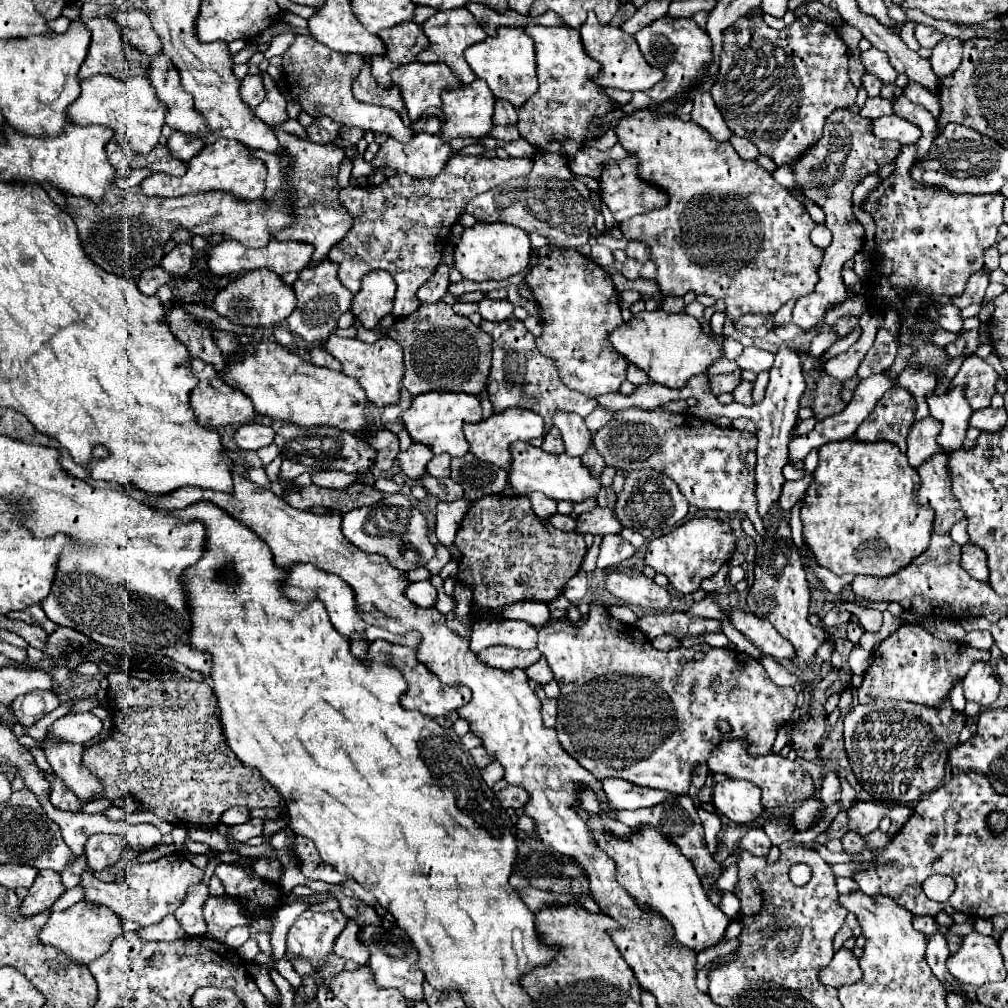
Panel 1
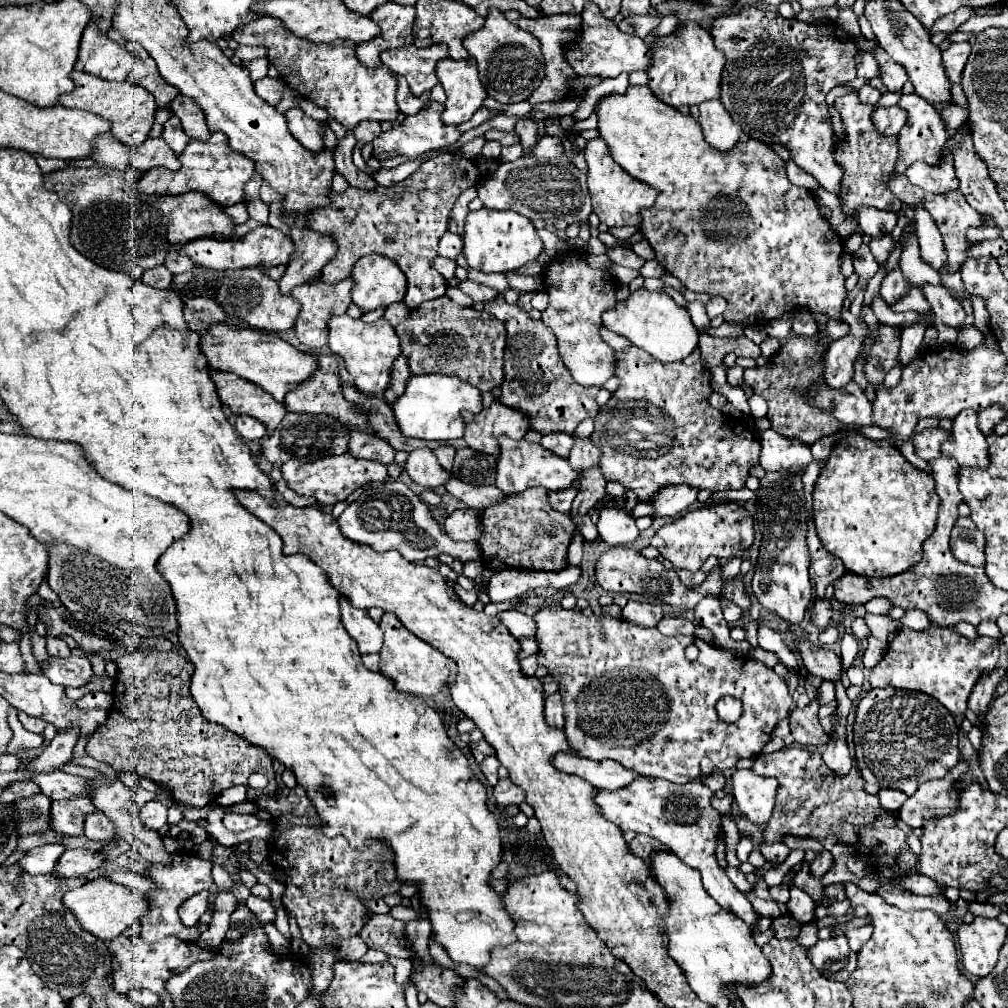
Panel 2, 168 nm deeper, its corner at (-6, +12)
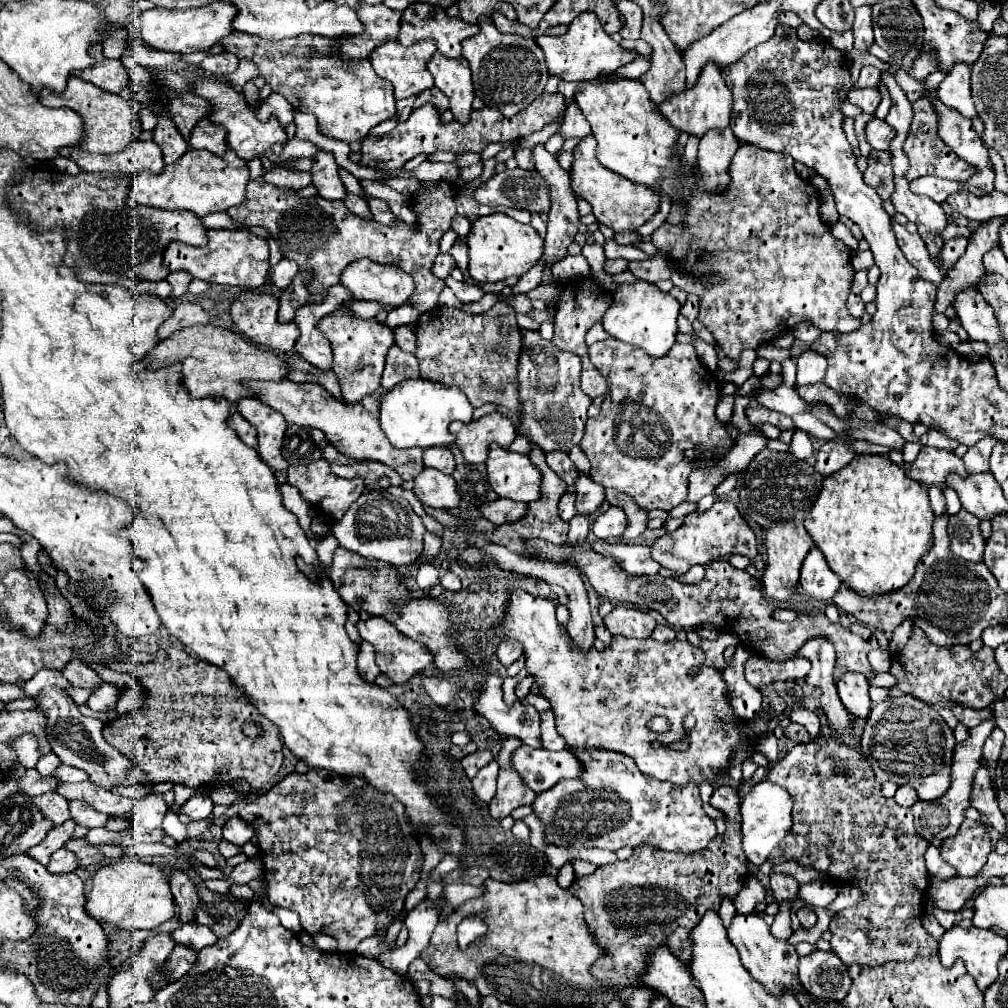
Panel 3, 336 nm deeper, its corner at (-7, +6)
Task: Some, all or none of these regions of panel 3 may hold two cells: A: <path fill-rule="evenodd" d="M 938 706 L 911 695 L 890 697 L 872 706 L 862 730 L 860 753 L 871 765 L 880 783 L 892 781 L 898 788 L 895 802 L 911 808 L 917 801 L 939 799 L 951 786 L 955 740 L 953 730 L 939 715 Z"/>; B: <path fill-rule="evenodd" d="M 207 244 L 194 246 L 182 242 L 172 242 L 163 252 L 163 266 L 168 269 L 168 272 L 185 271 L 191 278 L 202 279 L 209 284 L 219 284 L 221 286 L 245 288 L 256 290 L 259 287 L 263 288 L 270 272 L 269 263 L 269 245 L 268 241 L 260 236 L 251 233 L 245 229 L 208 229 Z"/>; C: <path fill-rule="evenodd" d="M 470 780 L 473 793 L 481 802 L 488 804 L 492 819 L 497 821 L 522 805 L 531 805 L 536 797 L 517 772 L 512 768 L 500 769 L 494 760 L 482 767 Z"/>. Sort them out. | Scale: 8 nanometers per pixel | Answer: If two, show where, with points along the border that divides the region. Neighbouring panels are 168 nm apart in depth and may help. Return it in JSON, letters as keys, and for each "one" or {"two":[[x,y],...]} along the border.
{"A":{"two":[[898,786],[901,784],[909,785],[920,799]]},"B":"one","C":{"two":[[500,769],[495,782],[495,792],[488,804]]}}

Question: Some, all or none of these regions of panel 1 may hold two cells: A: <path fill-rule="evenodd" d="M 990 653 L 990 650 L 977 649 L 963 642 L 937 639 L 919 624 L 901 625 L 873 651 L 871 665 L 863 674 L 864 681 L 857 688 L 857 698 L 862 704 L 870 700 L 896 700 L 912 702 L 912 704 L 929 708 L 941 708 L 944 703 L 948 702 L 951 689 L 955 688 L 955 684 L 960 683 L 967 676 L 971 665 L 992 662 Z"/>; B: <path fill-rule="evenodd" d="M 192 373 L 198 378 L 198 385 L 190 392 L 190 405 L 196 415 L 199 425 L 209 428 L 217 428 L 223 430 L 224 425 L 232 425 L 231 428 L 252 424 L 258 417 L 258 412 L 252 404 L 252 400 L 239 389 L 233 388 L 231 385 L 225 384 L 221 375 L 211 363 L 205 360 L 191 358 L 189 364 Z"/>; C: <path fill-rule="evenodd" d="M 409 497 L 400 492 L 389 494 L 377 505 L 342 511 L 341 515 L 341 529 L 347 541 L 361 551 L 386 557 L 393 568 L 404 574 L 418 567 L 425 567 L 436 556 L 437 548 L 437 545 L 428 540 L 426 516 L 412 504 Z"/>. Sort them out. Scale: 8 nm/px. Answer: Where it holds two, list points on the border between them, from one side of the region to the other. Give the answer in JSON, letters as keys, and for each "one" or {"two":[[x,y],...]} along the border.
{"A":"one","B":"one","C":"one"}

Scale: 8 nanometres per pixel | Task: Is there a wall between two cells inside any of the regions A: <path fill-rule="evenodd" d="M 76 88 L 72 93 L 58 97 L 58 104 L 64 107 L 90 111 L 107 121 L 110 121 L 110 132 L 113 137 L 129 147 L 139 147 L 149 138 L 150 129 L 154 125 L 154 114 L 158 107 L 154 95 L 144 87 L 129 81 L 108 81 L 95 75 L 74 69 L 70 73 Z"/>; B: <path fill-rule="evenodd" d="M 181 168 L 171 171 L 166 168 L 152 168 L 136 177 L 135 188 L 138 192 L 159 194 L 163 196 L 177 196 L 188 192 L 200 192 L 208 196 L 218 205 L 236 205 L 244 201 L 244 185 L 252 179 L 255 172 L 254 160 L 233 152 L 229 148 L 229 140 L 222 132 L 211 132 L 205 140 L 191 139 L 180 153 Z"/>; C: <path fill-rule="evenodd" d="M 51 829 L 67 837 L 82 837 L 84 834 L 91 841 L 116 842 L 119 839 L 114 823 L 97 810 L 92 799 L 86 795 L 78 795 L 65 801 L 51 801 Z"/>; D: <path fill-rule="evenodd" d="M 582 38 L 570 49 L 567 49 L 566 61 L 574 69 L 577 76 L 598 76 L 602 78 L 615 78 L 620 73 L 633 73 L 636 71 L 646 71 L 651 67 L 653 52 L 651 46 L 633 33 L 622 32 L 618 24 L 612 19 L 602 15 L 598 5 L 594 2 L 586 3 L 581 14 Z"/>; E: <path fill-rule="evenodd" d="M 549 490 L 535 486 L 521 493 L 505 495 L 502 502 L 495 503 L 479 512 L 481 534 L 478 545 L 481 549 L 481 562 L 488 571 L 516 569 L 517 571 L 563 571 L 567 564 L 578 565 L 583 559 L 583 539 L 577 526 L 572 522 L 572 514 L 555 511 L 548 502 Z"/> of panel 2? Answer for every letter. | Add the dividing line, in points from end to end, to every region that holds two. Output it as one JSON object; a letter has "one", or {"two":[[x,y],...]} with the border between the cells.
{"A":"one","B":"one","C":{"two":[[97,810],[91,812],[83,821],[82,827],[85,833]]},"D":"one","E":{"two":[[576,528],[566,550],[566,560],[568,562]]}}

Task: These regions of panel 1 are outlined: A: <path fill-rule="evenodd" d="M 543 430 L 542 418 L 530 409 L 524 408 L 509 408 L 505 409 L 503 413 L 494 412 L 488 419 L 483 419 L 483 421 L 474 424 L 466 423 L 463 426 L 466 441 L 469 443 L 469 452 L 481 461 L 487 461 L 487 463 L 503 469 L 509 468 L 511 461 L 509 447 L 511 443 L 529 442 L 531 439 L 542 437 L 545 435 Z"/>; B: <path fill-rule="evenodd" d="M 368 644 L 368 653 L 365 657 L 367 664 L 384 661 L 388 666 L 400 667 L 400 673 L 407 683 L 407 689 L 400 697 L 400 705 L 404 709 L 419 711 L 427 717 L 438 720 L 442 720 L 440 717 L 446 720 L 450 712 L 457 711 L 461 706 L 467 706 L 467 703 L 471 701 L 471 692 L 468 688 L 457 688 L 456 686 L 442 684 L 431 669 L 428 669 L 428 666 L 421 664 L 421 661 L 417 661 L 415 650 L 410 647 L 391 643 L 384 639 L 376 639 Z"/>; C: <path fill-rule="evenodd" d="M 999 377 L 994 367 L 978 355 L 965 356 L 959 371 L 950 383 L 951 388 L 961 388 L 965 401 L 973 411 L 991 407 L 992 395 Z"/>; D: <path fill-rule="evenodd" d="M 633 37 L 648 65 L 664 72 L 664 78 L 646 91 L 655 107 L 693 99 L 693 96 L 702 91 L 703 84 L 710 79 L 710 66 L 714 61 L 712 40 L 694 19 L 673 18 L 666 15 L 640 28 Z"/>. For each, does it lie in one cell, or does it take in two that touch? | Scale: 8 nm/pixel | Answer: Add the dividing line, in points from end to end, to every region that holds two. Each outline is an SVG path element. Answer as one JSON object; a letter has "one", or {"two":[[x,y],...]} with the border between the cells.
{"A":"one","B":"one","C":"one","D":"one"}

